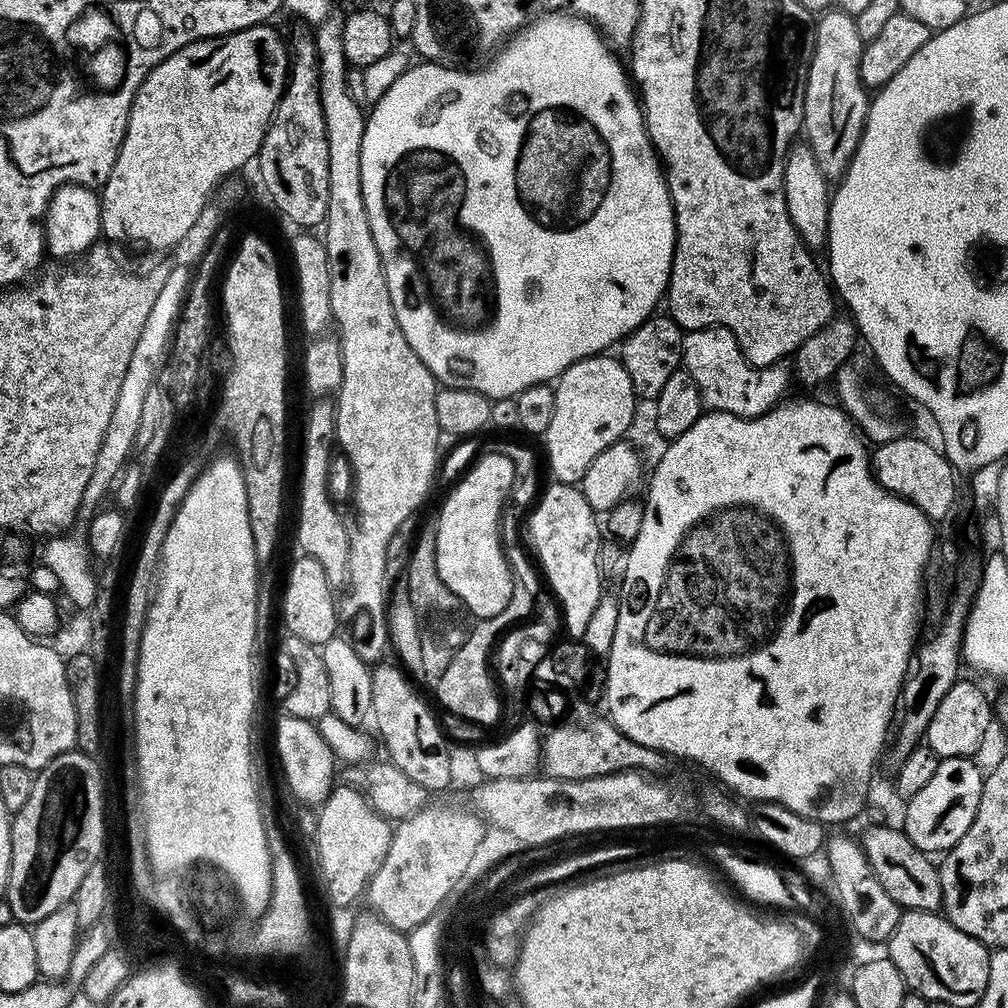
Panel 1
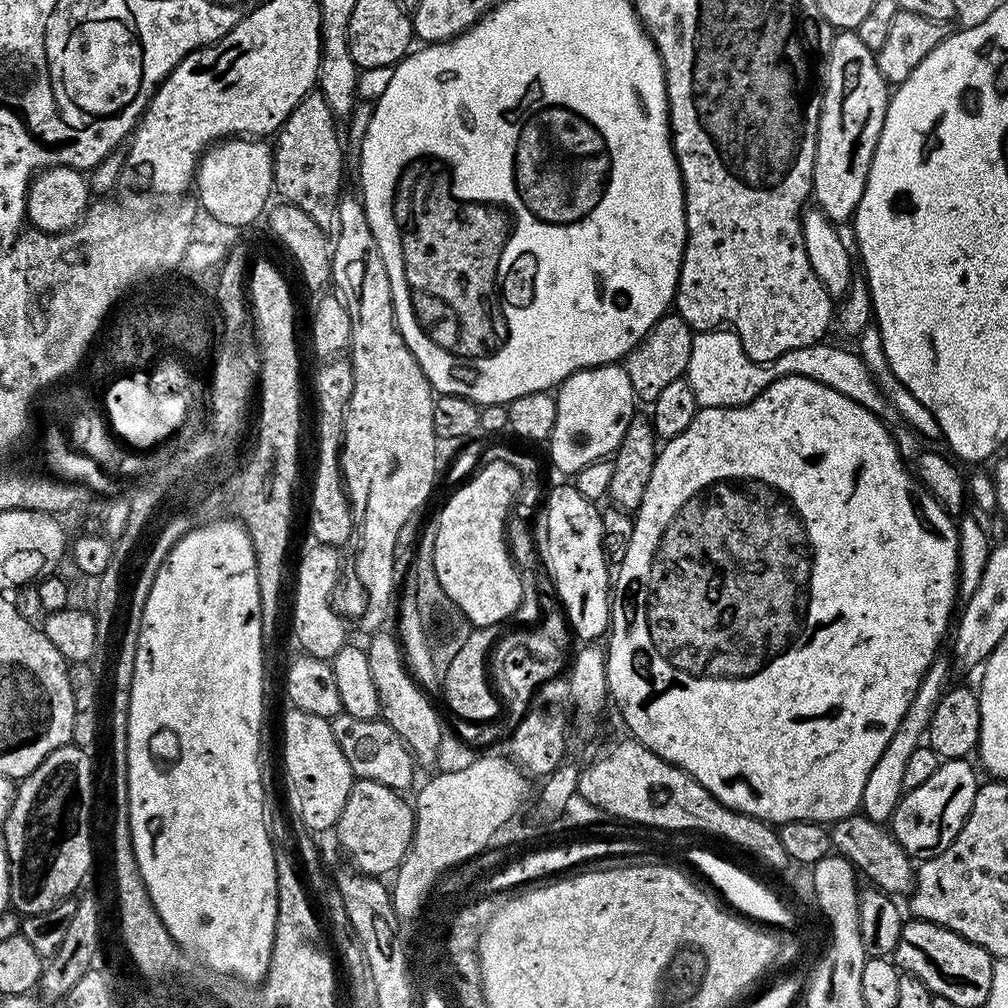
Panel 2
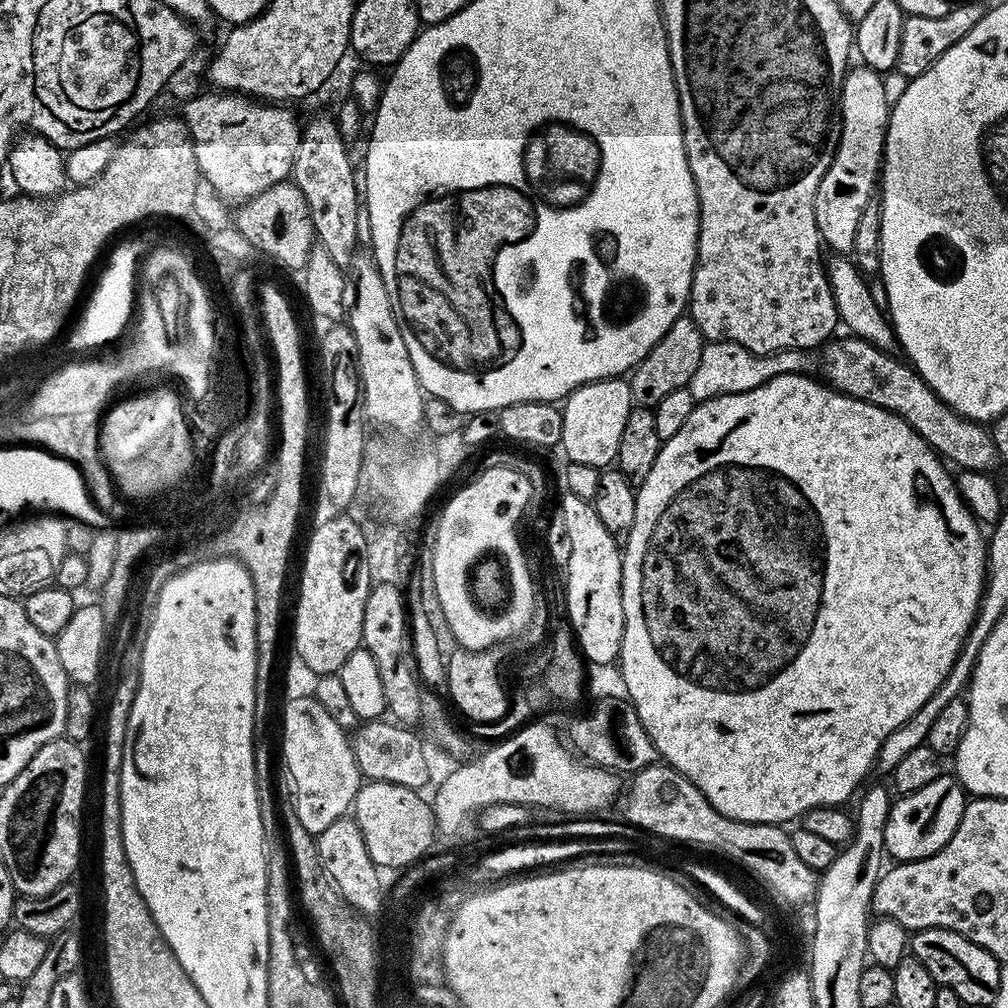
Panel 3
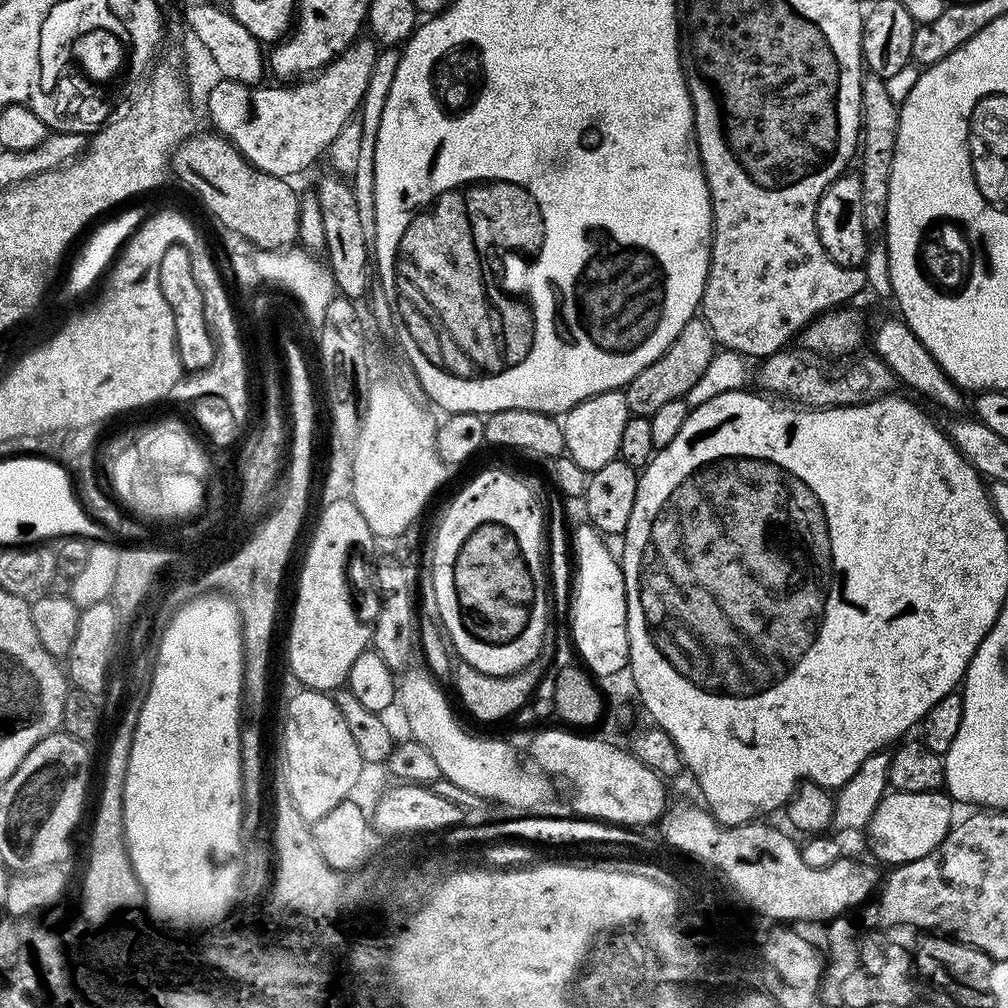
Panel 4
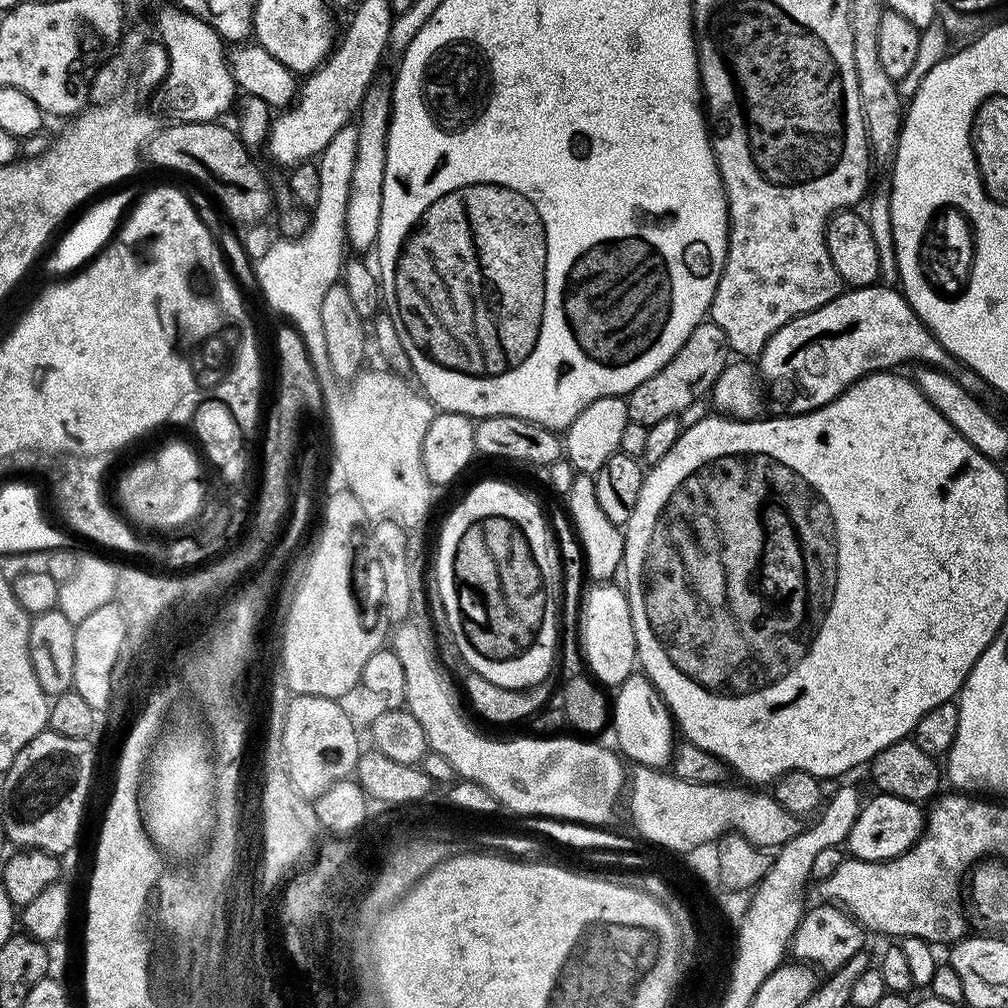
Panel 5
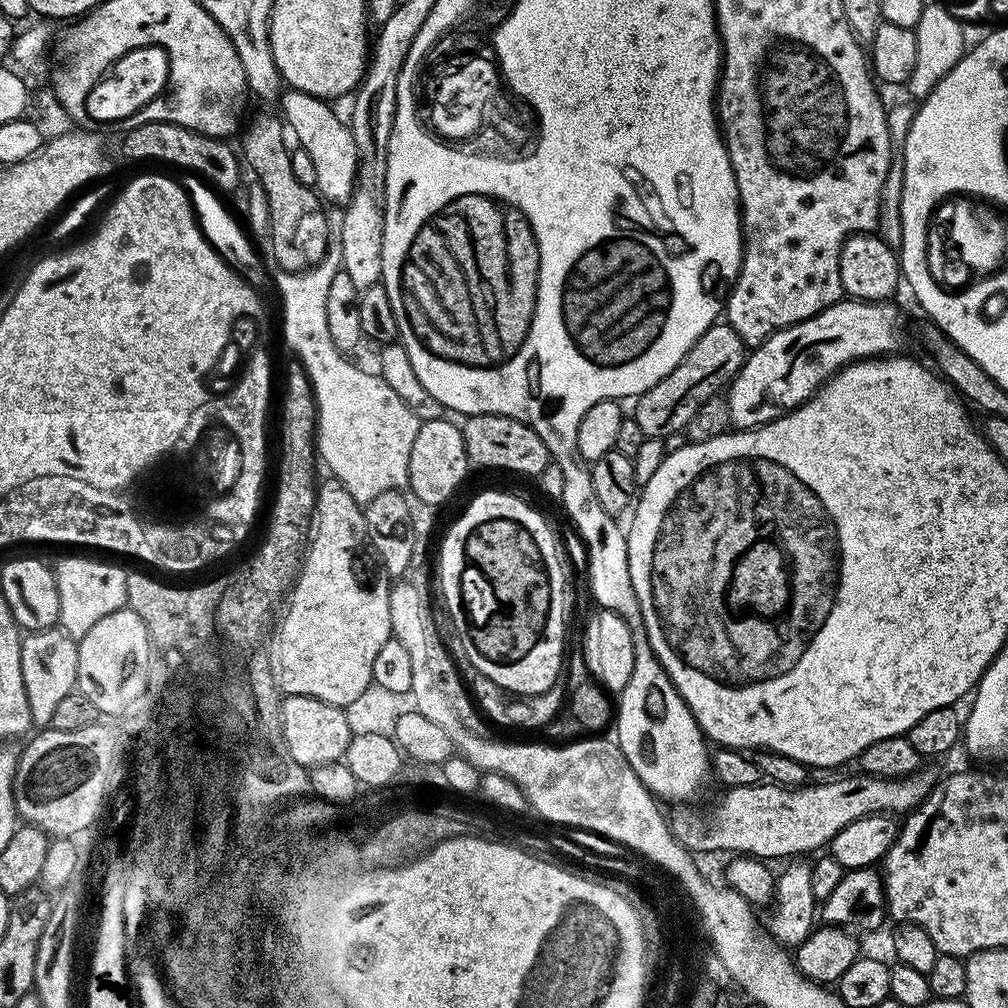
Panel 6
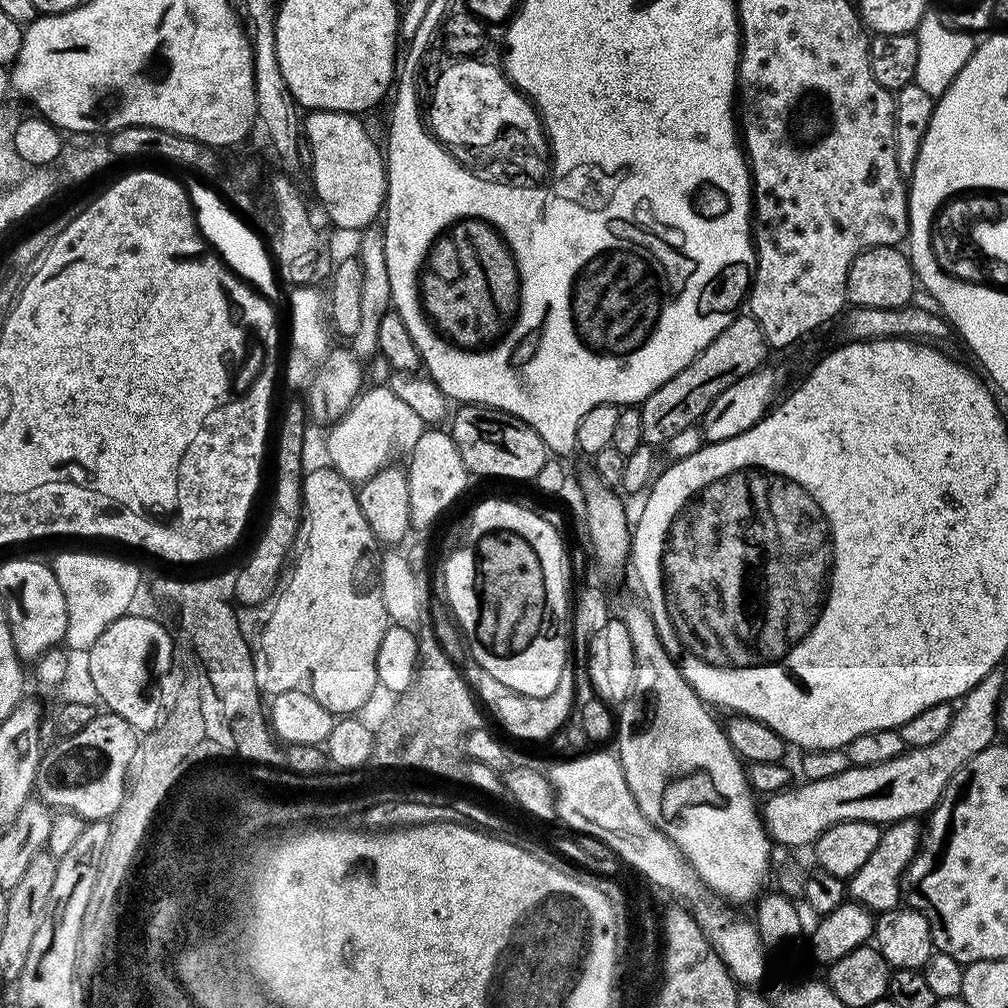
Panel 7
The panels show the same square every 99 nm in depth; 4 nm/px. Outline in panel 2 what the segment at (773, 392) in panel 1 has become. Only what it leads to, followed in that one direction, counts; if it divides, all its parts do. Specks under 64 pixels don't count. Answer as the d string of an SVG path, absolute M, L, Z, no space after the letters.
M723 328L723 329L712 329L710 331L704 332L696 332L693 335L691 342L691 350L690 350L690 366L687 367L685 372L686 379L690 382L690 388L694 392L694 398L696 405L699 409L701 408L736 408L738 405L746 405L753 401L754 398L758 396L766 388L766 386L772 384L777 380L778 377L786 377L786 376L802 376L806 378L810 378L812 381L822 382L823 385L830 386L831 389L838 390L839 393L844 393L848 398L852 401L856 401L859 404L868 404L870 398L868 398L868 380L870 384L870 379L872 376L871 369L867 364L866 360L862 360L858 355L844 350L842 348L838 348L836 346L828 345L828 342L821 342L818 344L811 344L810 346L799 347L797 350L787 351L786 354L782 354L775 360L772 364L762 365L758 363L754 363L752 359L750 359L749 355L745 352L745 347L742 346L741 340L731 329Z

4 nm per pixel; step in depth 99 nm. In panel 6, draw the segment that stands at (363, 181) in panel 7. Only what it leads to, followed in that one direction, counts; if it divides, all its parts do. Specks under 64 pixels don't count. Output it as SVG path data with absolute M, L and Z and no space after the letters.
M288 90L278 101L282 119L296 135L295 143L306 150L313 160L314 171L317 175L315 189L325 201L333 200L337 206L348 203L352 192L356 188L356 171L358 170L358 150L354 146L352 129L336 117L333 105L318 96L311 96L305 92Z

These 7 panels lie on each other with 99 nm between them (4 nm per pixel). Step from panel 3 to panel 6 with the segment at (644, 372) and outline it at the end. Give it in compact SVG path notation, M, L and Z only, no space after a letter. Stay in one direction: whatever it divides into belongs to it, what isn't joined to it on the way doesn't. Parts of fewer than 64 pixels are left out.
M728 323L712 324L710 330L706 330L706 334L702 334L694 346L690 346L686 358L682 358L682 362L678 362L678 366L666 374L666 378L654 382L650 390L635 397L634 419L642 434L646 438L669 438L675 432L683 433L690 420L698 414L699 408L732 383L744 365L745 355L746 345Z

